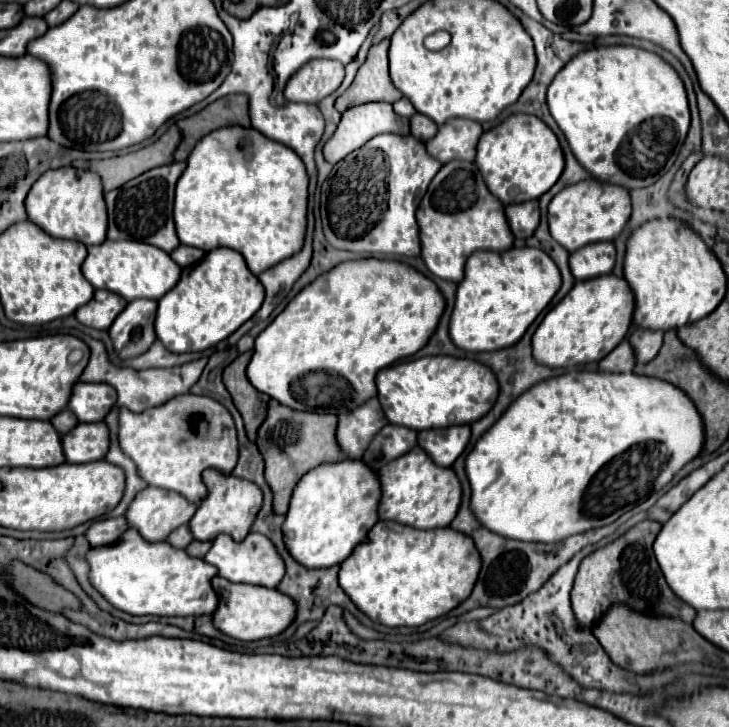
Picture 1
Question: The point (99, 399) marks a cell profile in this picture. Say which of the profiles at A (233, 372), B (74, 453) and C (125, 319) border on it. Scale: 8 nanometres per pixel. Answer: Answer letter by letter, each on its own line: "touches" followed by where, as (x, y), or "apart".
A: apart
B: touches (90, 422)
C: apart

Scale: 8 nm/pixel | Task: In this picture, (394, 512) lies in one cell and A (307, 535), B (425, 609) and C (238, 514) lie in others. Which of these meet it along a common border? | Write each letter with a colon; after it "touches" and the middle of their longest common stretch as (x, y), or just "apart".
A: touches (378, 496)
B: touches (413, 527)
C: apart

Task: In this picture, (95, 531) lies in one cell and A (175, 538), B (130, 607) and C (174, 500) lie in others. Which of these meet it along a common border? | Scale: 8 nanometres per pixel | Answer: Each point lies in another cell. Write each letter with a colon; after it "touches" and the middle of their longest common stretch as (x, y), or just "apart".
A: apart
B: touches (110, 543)
C: touches (126, 521)

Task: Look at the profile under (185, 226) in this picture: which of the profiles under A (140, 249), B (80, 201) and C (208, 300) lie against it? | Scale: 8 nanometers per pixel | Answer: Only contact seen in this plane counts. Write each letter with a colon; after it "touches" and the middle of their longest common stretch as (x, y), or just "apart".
A: apart
B: apart
C: touches (238, 253)

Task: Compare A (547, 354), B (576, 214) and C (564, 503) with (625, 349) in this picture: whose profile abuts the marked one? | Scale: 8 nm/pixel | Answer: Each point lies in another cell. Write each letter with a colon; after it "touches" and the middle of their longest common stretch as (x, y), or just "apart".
A: touches (611, 351)
B: apart
C: touches (614, 372)

